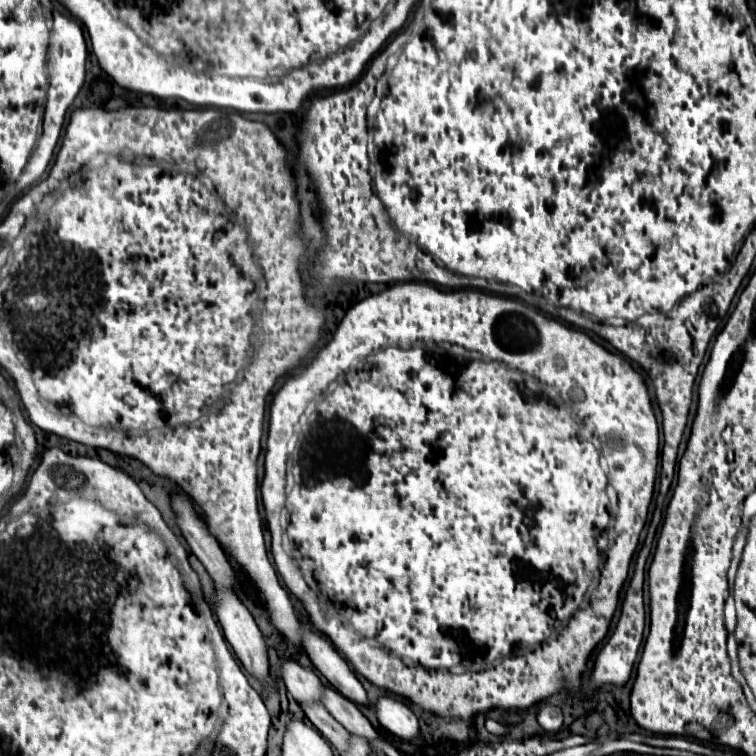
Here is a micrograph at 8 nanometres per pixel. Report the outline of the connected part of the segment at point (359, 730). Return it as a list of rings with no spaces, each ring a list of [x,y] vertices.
[[[332,688],[324,690],[324,706],[326,710],[354,736],[366,738],[366,740],[380,740],[380,734],[372,728],[368,718],[356,708],[354,702],[344,698]]]

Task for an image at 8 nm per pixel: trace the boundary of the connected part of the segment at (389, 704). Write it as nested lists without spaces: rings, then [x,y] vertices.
[[[392,696],[380,698],[376,704],[376,712],[378,712],[378,722],[394,736],[402,740],[414,740],[420,734],[418,718],[398,698],[392,698]]]

